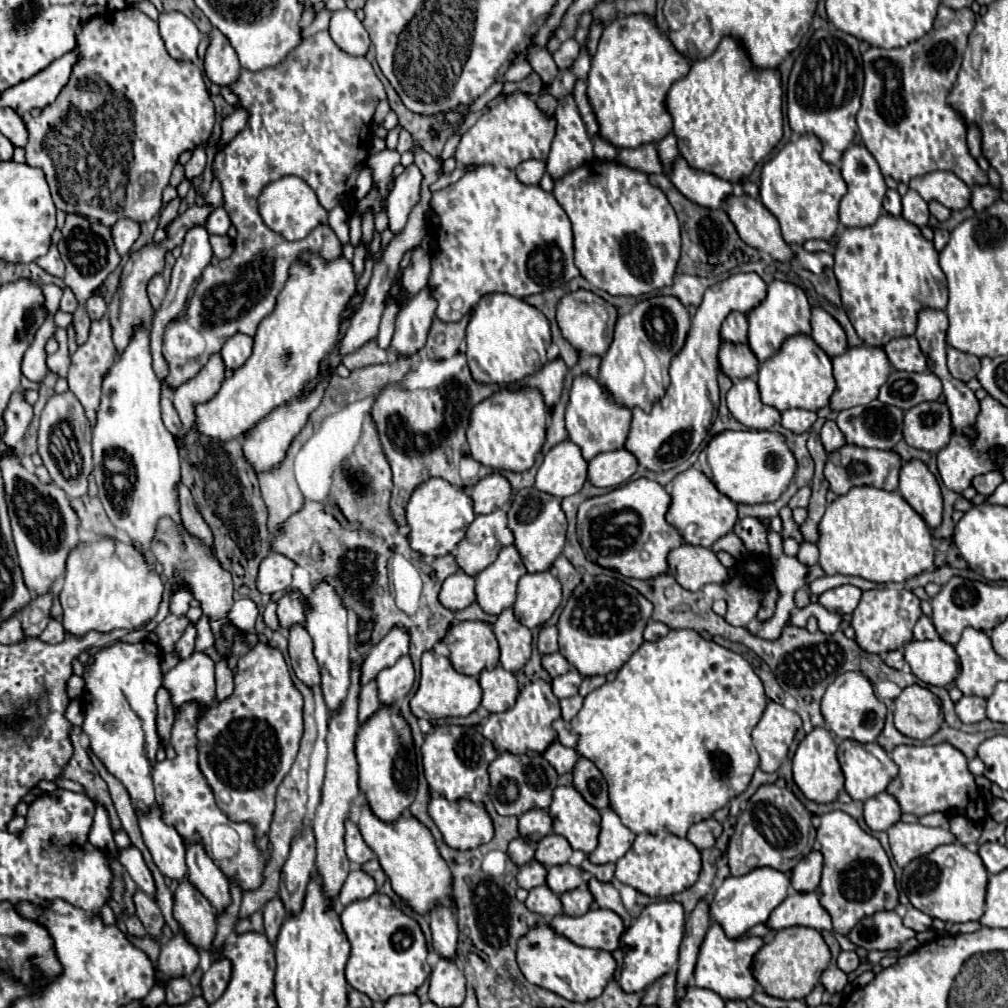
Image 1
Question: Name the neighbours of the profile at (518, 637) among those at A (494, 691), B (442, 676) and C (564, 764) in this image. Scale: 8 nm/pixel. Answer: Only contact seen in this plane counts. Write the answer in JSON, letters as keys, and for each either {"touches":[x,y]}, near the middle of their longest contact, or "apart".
{"A":{"touches":[505,669]},"B":"apart","C":"apart"}

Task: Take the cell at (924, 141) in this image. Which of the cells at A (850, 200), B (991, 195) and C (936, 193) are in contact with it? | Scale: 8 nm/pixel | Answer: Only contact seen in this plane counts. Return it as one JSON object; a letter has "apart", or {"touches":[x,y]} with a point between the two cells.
{"A":{"touches":[874,158]},"B":{"touches":[979,184]},"C":{"touches":[951,172]}}

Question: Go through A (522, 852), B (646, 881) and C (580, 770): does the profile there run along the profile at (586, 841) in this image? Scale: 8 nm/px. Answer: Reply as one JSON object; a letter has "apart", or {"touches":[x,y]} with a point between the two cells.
{"A":"apart","B":"apart","C":{"touches":[585,800]}}

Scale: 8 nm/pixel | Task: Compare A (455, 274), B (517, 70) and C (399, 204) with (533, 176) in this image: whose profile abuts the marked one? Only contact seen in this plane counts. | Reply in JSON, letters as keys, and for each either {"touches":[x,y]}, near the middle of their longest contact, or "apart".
{"A":{"touches":[522,182]},"B":"apart","C":"apart"}

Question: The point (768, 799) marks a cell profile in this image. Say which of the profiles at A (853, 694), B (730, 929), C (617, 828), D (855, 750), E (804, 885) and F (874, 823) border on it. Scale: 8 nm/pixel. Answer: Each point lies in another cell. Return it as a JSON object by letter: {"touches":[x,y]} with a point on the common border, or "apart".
{"A":"apart","B":{"touches":[758,868]},"C":"apart","D":"apart","E":{"touches":[800,860]},"F":"apart"}

